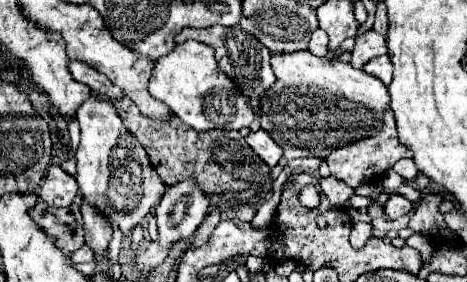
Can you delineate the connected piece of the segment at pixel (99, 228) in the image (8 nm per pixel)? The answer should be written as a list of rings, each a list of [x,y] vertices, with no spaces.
[[[82,203],[82,217],[84,217],[84,231],[86,231],[86,245],[94,251],[98,261],[106,259],[108,245],[112,241],[112,227],[108,219],[100,219],[88,203]]]

